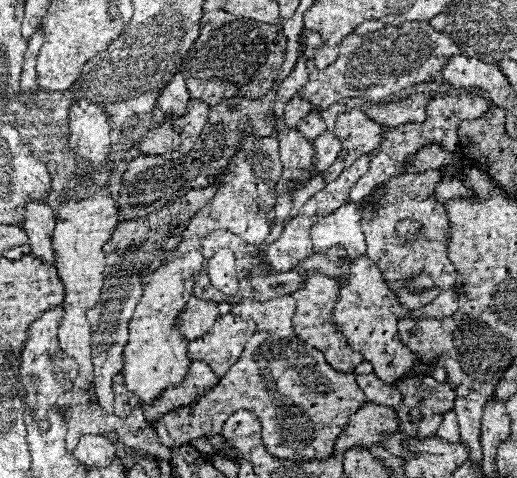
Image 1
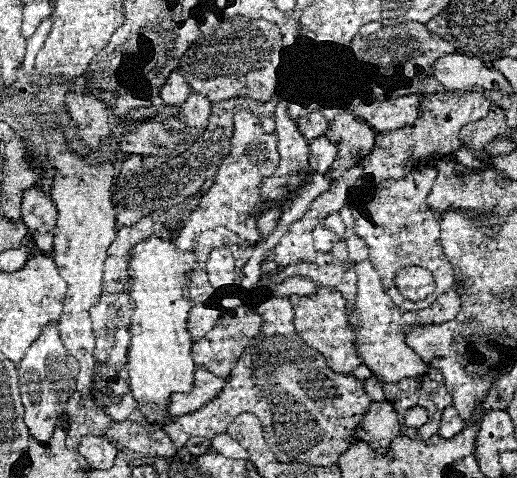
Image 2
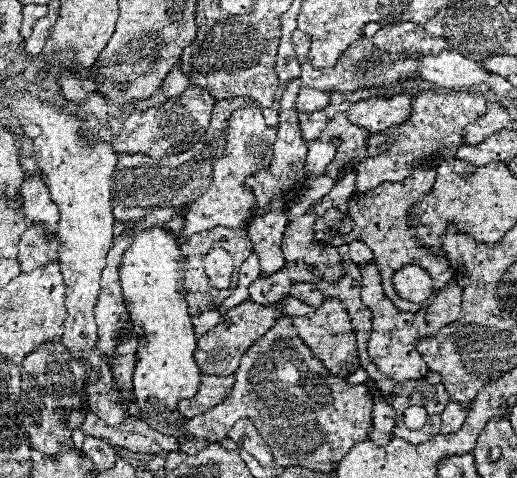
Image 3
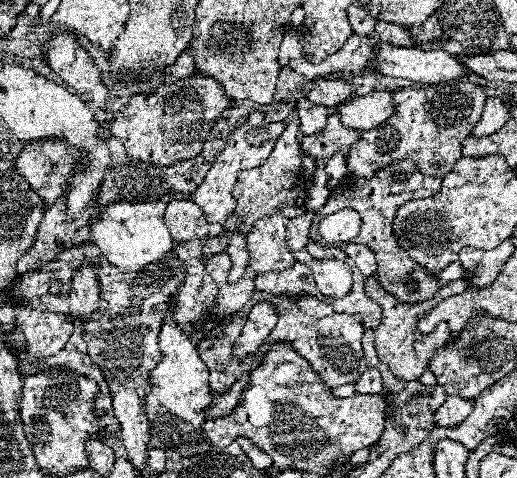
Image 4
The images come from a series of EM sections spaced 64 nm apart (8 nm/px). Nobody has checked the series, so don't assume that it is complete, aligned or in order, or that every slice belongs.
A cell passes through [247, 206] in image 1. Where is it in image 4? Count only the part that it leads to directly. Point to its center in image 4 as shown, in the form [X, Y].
[249, 147]

